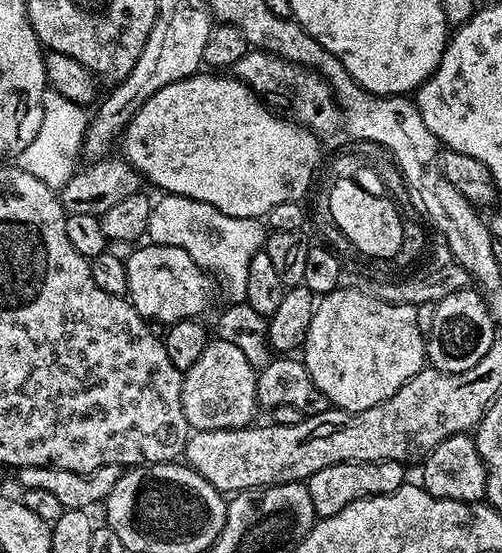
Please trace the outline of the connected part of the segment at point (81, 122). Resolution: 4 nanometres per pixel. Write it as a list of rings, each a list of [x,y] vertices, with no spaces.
[[[48,90],[44,94],[44,113],[42,126],[38,126],[38,134],[34,134],[34,142],[22,150],[18,158],[18,167],[34,174],[38,182],[46,182],[54,190],[62,189],[66,182],[78,170],[76,162],[82,158],[84,138],[88,135],[90,116],[85,105],[70,102],[70,98],[62,98],[62,94]]]

